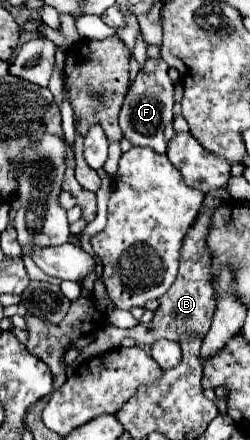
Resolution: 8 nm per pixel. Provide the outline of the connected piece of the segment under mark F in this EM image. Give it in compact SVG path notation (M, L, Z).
M146 61L134 79L130 91L126 93L120 111L120 129L124 139L136 147L150 147L164 155L168 151L168 141L174 137L172 127L172 105L174 105L174 85L168 77L168 65L164 61Z

